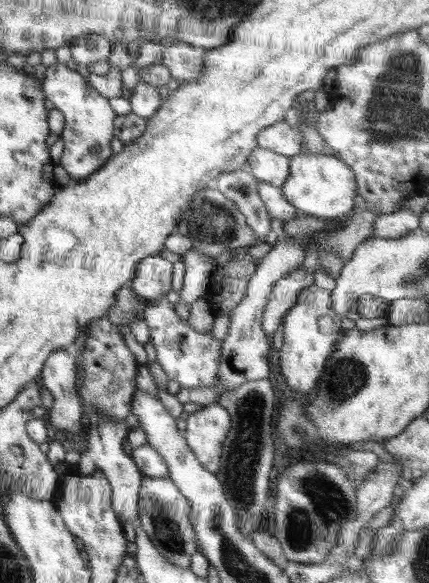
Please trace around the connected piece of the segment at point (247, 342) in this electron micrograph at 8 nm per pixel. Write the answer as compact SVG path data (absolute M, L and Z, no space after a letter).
M285 234L278 237L278 242L272 246L272 250L261 261L257 261L256 272L248 281L245 297L234 310L231 310L230 327L228 327L227 336L222 340L219 366L221 382L206 388L181 388L176 396L182 404L197 402L208 406L214 403L223 392L236 388L242 383L268 377L268 350L270 350L271 342L262 331L261 316L275 282L302 266L305 256L306 240L290 238Z

